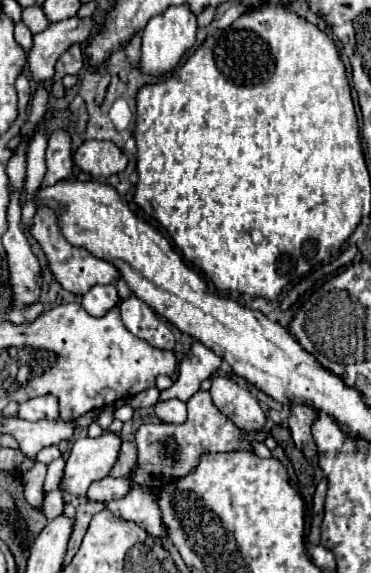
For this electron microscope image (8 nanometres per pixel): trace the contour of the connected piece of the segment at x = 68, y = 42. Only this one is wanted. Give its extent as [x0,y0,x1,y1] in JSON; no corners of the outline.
[28,17,94,83]

